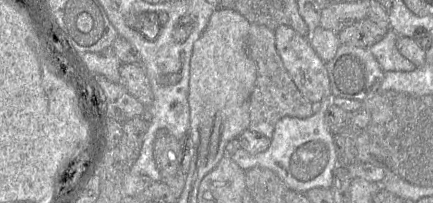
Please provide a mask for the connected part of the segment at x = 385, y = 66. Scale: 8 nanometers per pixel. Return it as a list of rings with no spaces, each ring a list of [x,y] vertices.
[[[389,29],[382,40],[369,47],[370,52],[379,63],[384,72],[402,71],[410,72],[415,70],[414,63],[400,54],[396,47],[398,34]]]

